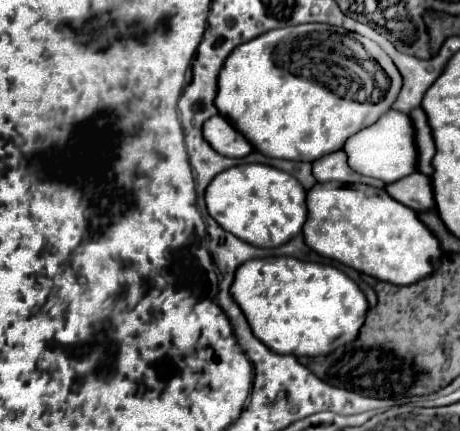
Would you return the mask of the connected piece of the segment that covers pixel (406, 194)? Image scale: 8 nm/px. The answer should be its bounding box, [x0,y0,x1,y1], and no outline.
[385,172,435,212]

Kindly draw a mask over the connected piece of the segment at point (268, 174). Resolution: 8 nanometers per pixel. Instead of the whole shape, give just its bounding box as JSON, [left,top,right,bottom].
[205,164,307,248]

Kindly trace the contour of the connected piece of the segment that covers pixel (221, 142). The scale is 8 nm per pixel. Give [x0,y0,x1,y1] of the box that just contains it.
[203,114,253,158]

